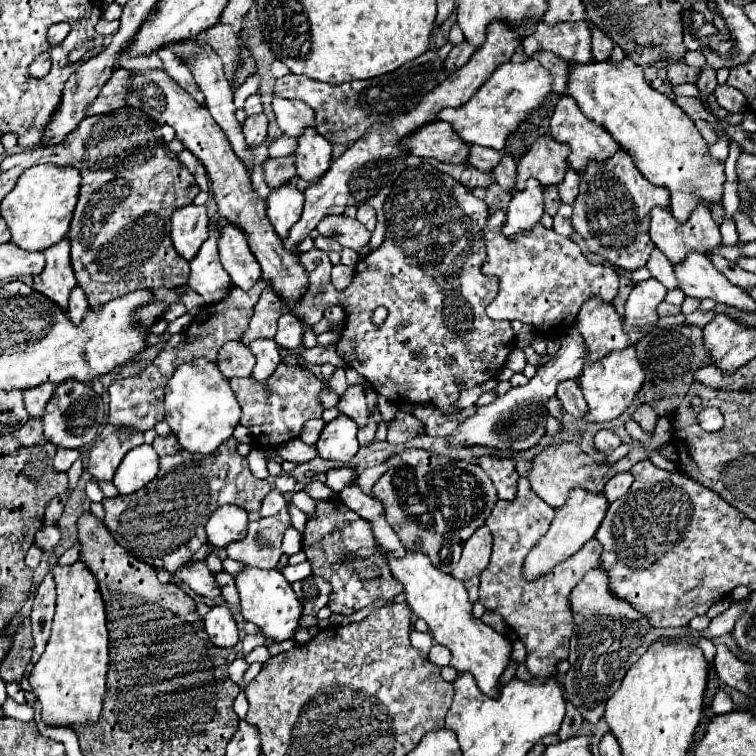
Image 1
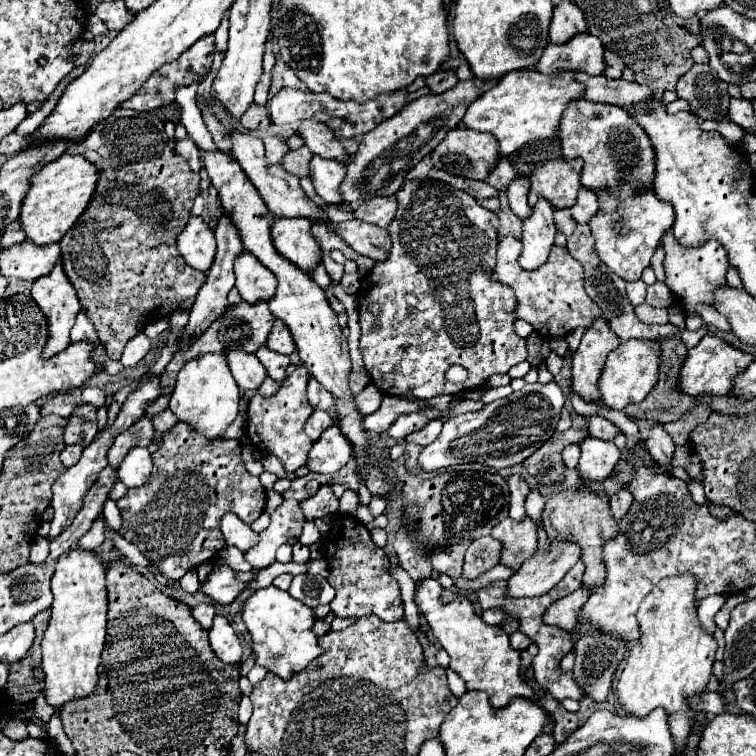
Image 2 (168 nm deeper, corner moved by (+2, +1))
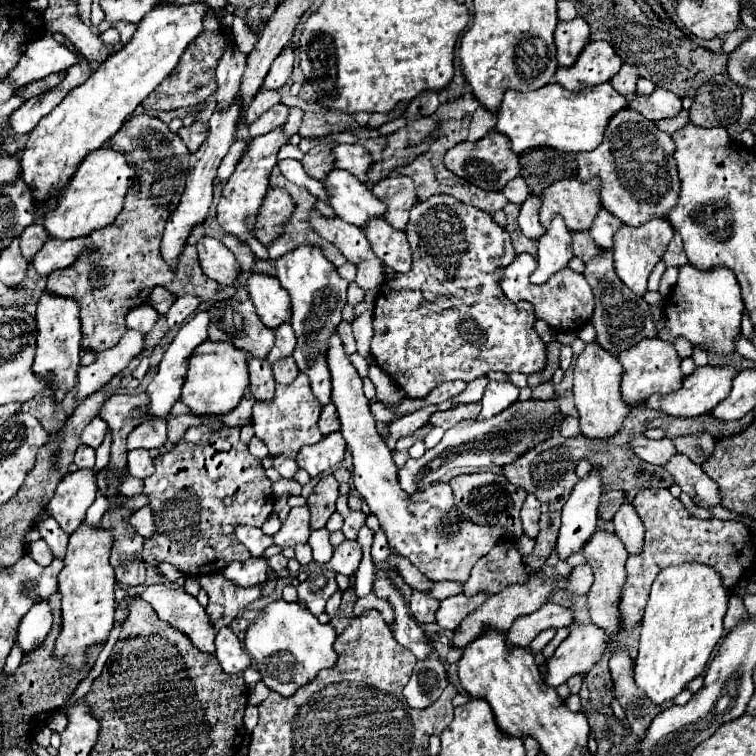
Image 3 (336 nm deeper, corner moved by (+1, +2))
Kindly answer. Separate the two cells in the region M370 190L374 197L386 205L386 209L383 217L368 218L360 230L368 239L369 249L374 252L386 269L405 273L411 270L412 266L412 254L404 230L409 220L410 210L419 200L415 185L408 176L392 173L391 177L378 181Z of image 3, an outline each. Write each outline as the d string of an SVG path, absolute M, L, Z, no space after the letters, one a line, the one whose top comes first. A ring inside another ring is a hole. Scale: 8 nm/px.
M392 173L391 177L378 181L370 190L386 205L381 219L394 229L405 230L410 210L419 200L412 179L401 173Z
M381 217L368 218L360 230L386 269L401 273L411 270L412 254L404 230L394 229Z

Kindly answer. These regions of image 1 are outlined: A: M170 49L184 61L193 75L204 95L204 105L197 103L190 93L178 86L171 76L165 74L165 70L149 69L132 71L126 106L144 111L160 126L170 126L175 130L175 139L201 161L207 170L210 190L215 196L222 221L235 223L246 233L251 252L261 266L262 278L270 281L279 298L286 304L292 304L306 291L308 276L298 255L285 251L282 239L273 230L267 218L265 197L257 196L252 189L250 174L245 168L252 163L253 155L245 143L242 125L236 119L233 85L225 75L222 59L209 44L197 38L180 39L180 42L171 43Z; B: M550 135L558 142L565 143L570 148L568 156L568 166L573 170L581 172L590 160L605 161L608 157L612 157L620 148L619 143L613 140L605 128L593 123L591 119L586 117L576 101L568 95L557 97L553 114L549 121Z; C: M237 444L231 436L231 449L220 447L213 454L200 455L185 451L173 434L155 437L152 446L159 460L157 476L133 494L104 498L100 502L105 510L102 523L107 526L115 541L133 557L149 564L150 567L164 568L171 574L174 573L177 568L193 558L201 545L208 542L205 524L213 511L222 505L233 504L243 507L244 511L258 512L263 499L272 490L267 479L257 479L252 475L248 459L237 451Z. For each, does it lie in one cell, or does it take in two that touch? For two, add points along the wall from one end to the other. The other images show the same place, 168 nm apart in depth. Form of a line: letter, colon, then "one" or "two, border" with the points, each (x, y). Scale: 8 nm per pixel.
A: two, border (204, 105), (213, 121), (224, 133), (226, 141), (234, 154), (245, 166)
B: one
C: one

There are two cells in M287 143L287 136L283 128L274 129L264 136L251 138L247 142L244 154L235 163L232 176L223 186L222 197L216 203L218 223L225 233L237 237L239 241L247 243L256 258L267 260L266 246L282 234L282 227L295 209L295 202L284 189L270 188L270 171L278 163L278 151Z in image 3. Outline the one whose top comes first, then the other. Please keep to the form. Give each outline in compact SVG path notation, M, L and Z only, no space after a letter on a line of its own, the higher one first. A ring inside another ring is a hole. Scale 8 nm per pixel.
M283 128L274 129L264 136L251 138L247 142L244 154L241 154L241 159L235 163L232 176L226 181L223 186L222 197L216 203L218 223L222 226L225 233L229 233L237 237L239 241L247 243L254 253L256 258L267 260L268 251L265 245L262 245L255 236L256 217L259 216L260 207L266 197L270 179L270 171L274 169L278 163L278 151L287 143L287 136Z
M269 188L256 217L255 236L267 246L282 234L282 227L295 209L295 202L284 189Z

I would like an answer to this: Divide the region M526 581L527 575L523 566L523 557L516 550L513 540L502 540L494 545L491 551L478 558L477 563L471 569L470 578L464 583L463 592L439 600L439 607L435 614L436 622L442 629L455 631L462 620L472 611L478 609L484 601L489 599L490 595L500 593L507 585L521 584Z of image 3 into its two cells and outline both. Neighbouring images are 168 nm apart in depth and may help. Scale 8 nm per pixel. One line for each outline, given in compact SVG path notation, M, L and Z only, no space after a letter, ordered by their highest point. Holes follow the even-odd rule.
M507 539L494 545L471 569L470 578L464 583L464 594L487 592L489 595L500 593L507 585L527 581L523 557L516 550L513 540Z
M478 592L476 594L460 594L446 597L439 600L439 607L436 610L435 618L439 627L442 629L455 631L462 620L470 615L489 599L487 592Z

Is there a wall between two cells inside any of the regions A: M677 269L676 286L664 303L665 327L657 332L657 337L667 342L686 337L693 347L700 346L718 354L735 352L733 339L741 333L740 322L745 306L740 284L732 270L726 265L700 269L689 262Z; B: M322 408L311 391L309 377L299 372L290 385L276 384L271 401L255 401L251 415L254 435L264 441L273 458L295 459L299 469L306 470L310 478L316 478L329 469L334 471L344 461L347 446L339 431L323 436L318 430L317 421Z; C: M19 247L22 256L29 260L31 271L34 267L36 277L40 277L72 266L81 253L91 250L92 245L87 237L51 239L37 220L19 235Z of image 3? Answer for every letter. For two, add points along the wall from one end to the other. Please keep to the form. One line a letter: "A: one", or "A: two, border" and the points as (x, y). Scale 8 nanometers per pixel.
A: one
B: two, border (323, 436), (318, 442), (304, 445), (297, 452), (296, 459)
C: two, border (49, 239), (39, 248), (28, 259)

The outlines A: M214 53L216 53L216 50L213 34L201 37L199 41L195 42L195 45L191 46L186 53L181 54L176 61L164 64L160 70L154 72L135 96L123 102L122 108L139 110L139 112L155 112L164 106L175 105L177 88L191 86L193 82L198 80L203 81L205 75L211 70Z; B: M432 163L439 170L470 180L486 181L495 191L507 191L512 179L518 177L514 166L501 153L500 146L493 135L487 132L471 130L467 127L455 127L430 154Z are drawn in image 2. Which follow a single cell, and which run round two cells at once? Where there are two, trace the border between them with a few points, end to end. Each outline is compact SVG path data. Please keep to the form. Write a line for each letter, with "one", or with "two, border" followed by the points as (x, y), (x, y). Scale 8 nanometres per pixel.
A: one
B: two, border (503, 157), (501, 156), (496, 161), (487, 176), (487, 180)

